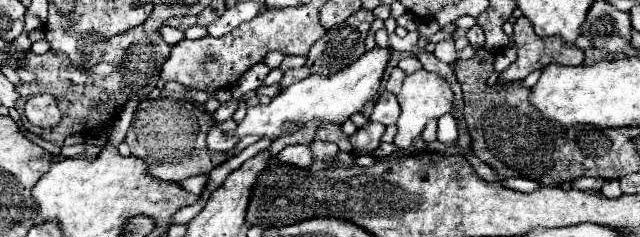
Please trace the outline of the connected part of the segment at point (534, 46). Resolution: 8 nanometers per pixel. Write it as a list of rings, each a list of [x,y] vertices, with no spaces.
[[[520,16],[514,24],[514,42],[518,46],[516,62],[500,74],[500,82],[514,82],[526,78],[534,70],[542,70],[548,64],[578,66],[584,62],[584,52],[562,38],[536,36],[532,22]]]

